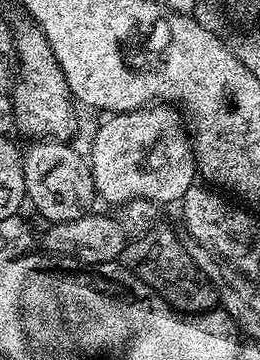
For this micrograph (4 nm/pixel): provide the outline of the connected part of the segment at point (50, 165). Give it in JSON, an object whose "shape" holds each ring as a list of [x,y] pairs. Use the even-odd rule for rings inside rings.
{"shape":[[[38,141],[30,146],[33,147],[29,151],[26,149],[21,159],[28,205],[33,205],[49,224],[79,220],[90,213],[94,209],[93,198],[98,197],[98,192],[93,183],[93,167],[86,155],[72,150],[74,147],[64,142]]]}

